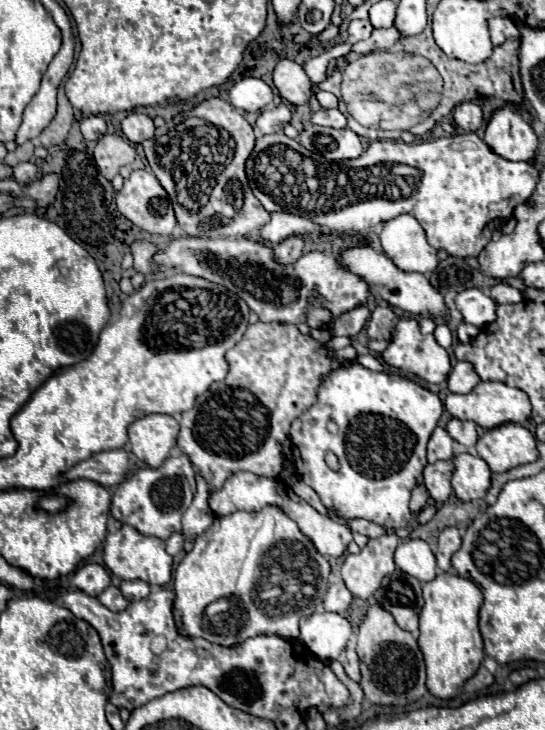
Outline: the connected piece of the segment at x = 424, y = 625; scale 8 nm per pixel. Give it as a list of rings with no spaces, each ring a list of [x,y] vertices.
[[[438,572],[436,580],[422,584],[422,592],[424,608],[420,612],[418,646],[426,664],[426,686],[436,698],[450,700],[478,672],[484,660],[484,644],[478,630],[480,588],[470,580],[460,580],[456,574],[444,576],[444,572]]]

